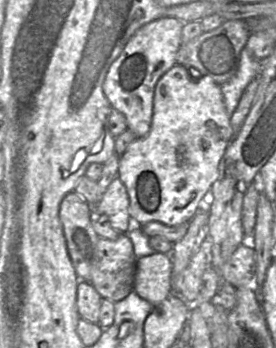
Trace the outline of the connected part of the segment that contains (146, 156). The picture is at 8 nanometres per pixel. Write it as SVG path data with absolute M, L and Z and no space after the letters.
M176 64L170 68L156 84L150 132L134 140L120 157L118 178L127 189L133 226L143 226L149 222L178 226L190 222L203 206L204 196L218 179L219 164L231 142L220 131L231 131L234 138L221 86L208 76L191 74L183 65Z

